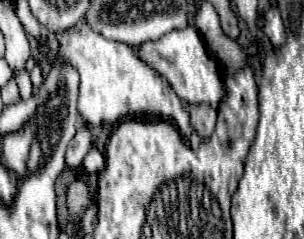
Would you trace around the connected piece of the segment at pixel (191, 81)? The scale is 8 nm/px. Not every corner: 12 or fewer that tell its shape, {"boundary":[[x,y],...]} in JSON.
{"boundary":[[194,27],[136,47],[184,103],[218,107],[218,65]]}

